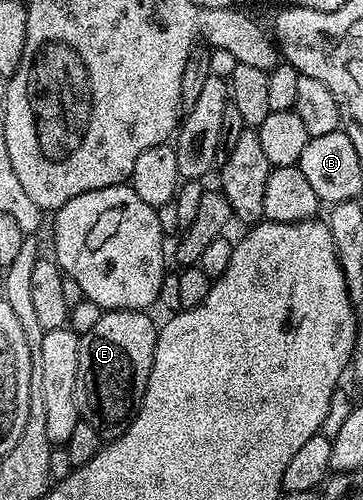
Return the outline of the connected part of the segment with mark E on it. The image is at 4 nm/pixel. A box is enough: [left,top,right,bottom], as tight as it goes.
[76,309,157,438]

